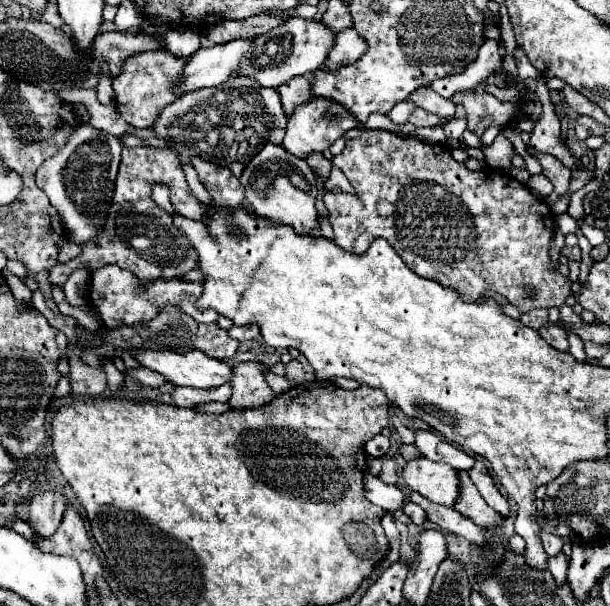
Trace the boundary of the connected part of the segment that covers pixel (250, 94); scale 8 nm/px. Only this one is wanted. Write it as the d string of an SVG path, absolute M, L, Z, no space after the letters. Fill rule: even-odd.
M232 76L218 88L202 88L168 104L162 108L152 128L156 130L156 136L162 138L168 148L178 152L182 158L196 156L224 166L234 176L240 176L262 146L268 142L282 142L286 116L276 90L262 88L254 78L248 76ZM228 120L232 120L232 126L226 130Z

